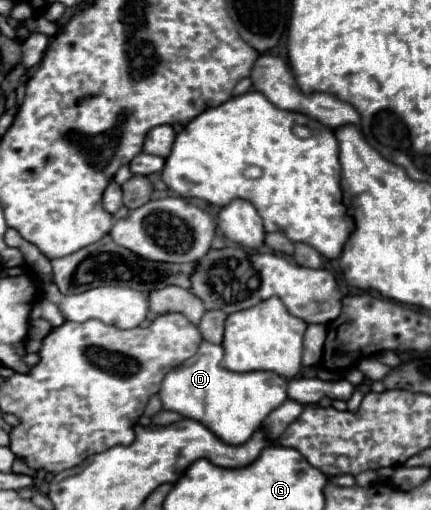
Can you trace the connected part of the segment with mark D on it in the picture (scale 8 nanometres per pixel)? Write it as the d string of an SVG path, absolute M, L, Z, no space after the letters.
M202 342L192 358L166 374L158 396L164 410L192 418L204 424L222 442L240 446L248 442L262 420L286 400L286 380L274 372L230 372L222 368L222 356L222 346Z

